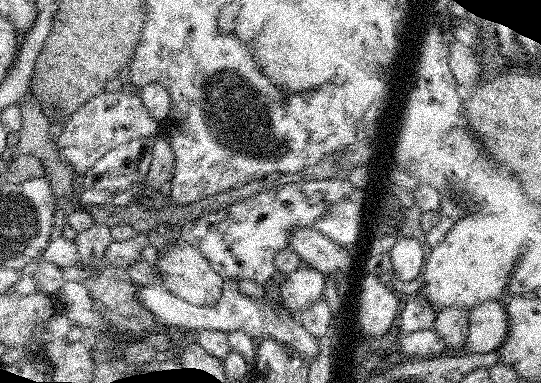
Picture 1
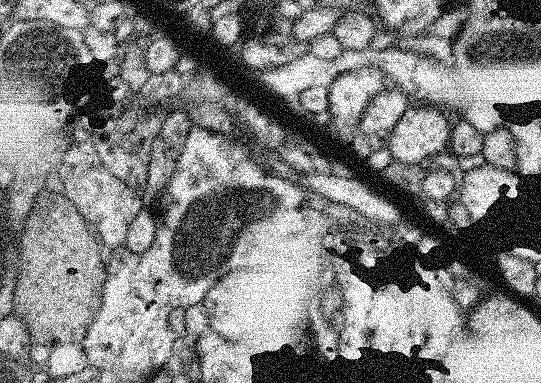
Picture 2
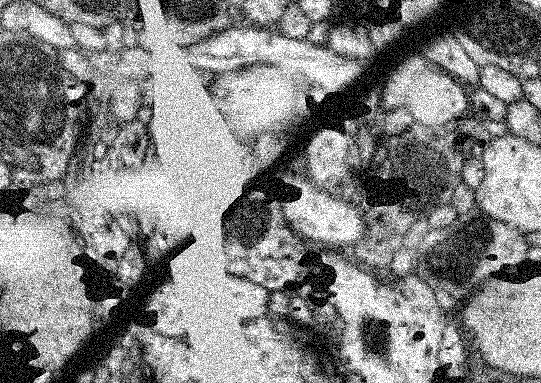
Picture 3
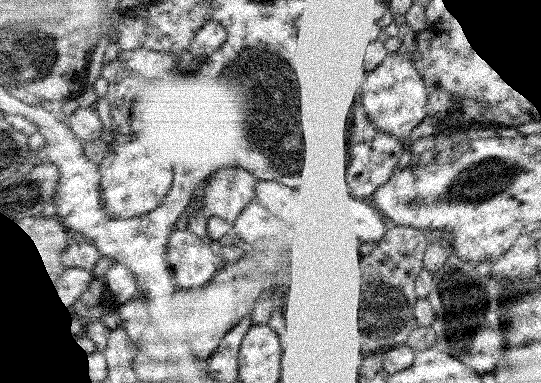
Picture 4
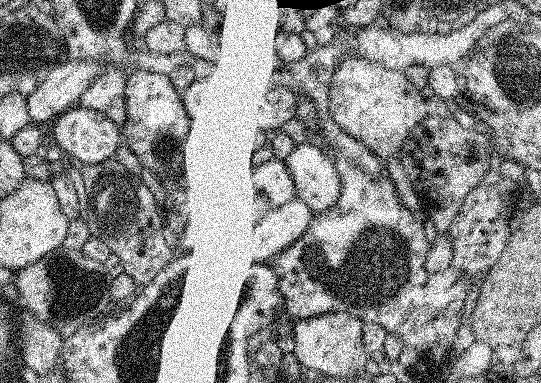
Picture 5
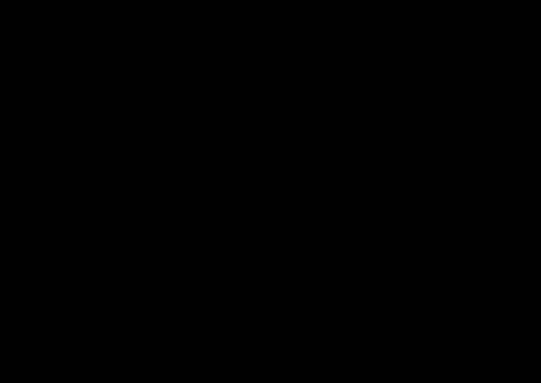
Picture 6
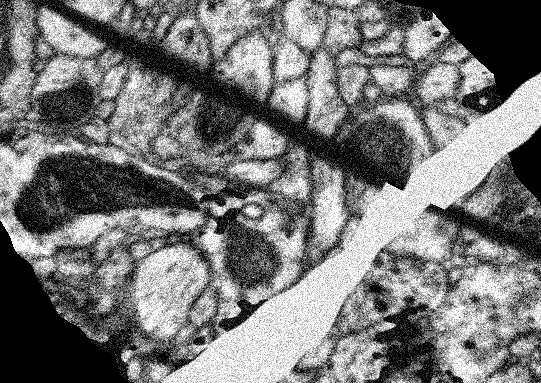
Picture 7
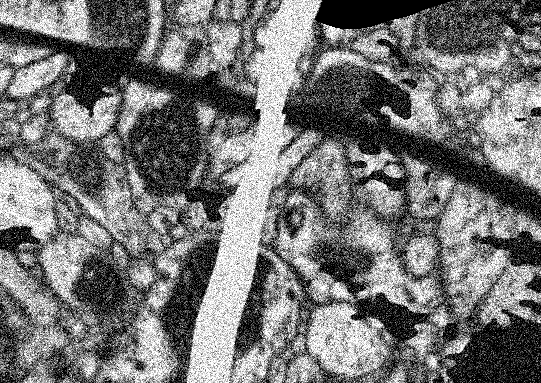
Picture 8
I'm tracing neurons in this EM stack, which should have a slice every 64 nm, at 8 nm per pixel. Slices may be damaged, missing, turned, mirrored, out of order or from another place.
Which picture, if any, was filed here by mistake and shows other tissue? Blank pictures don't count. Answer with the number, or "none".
none

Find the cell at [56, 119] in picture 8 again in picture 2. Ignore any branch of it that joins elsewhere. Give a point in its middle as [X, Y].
[422, 131]

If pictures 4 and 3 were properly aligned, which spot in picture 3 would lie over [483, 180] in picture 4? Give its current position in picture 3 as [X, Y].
[376, 341]

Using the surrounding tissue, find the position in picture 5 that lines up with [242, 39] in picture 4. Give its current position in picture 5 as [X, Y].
[416, 280]

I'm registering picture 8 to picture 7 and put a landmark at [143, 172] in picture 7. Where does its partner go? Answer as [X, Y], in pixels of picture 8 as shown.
[179, 254]

